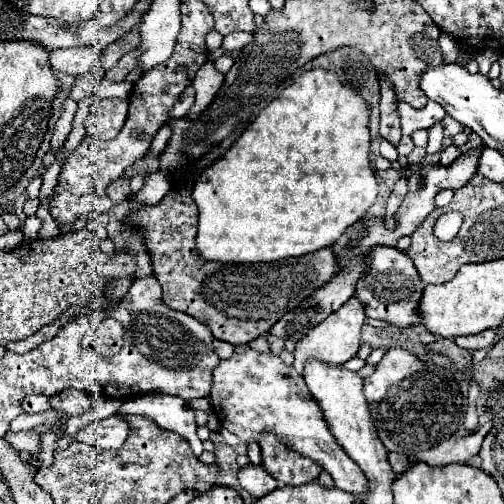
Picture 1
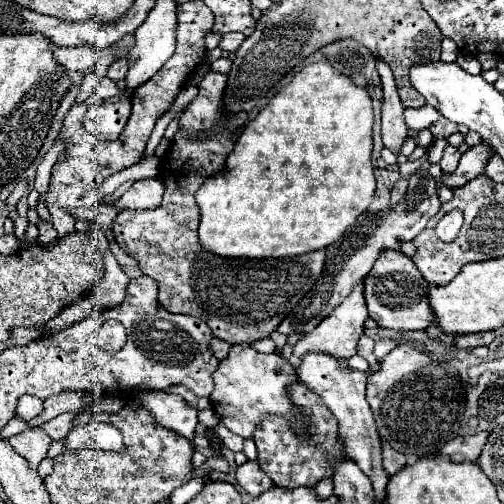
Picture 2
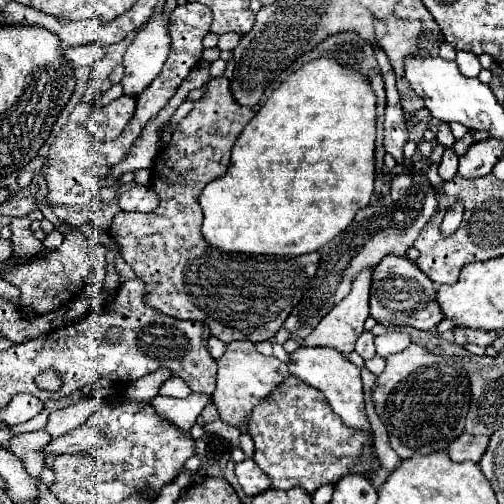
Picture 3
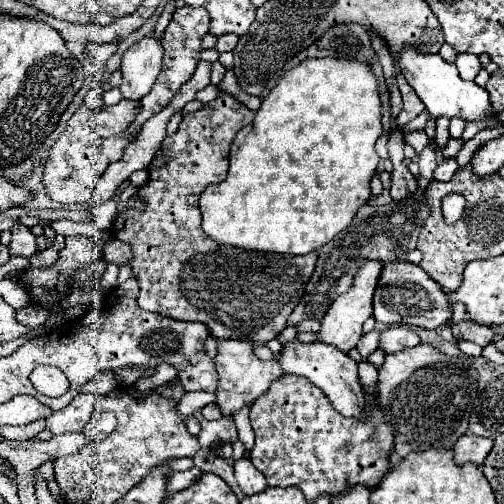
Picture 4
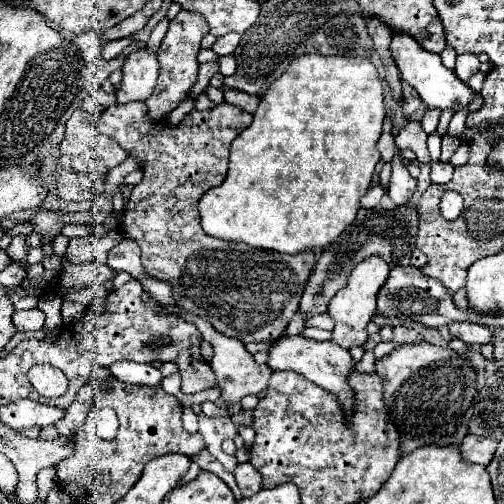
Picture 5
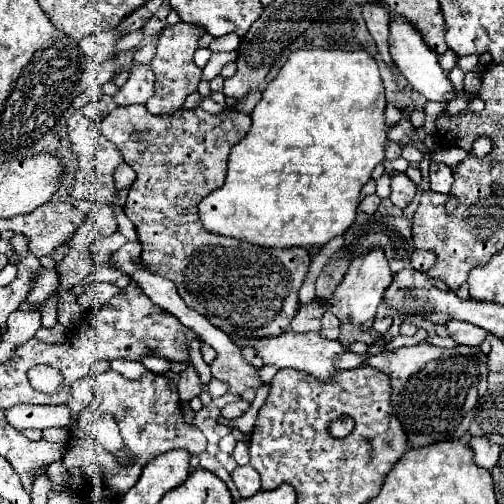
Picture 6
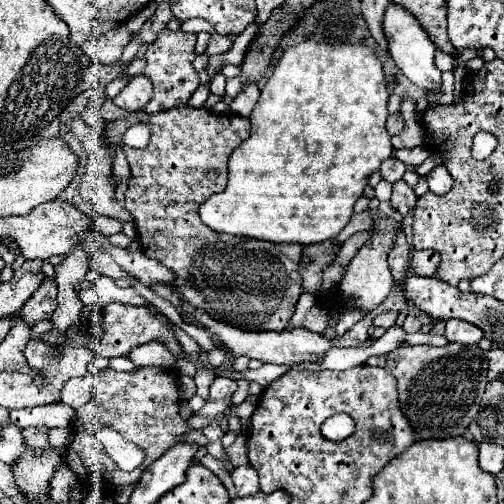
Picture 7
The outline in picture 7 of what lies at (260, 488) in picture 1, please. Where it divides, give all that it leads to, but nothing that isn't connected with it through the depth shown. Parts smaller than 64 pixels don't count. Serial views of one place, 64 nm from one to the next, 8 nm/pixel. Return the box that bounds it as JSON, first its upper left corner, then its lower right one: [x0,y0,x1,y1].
[232,466,258,496]

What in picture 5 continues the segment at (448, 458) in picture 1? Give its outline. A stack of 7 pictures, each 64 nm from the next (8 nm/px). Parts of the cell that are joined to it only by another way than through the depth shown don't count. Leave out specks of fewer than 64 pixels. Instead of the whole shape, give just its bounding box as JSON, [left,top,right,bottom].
[460,434,498,466]

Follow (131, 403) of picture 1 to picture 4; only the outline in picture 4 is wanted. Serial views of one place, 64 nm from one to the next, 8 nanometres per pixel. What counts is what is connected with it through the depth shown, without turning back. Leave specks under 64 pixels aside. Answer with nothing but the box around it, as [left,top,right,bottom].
[176,392,216,420]

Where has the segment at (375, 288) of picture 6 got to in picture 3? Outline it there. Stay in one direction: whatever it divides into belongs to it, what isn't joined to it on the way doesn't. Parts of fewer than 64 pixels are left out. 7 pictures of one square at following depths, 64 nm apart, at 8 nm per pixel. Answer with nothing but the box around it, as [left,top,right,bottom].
[302,268,372,356]

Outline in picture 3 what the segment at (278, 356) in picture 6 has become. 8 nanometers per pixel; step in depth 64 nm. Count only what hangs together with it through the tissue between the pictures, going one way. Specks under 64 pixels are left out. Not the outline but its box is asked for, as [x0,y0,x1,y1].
[288,348,370,430]

